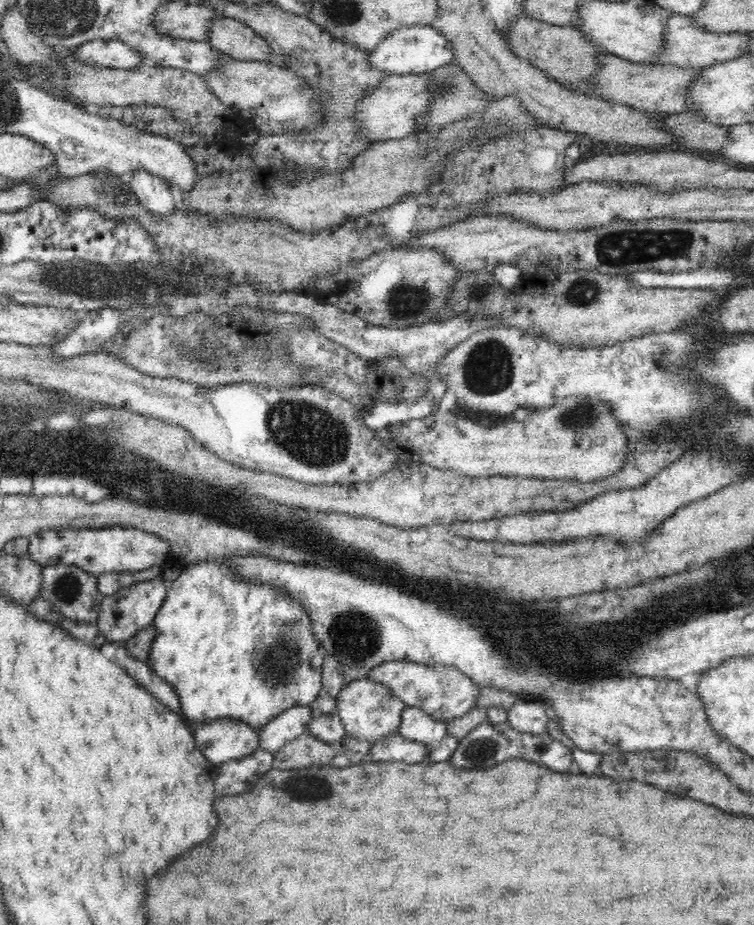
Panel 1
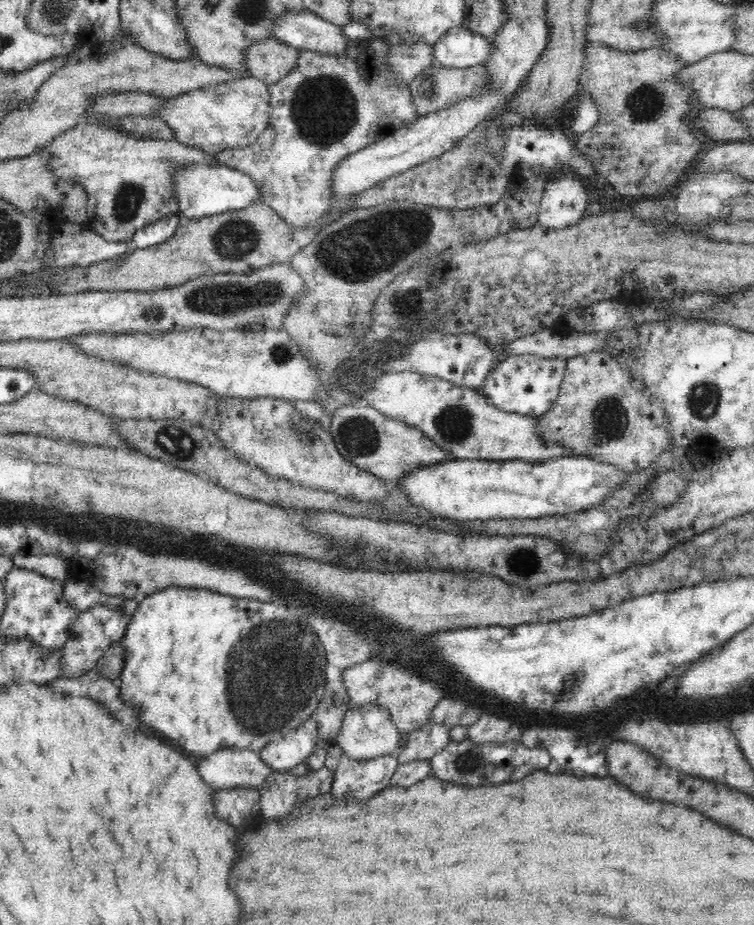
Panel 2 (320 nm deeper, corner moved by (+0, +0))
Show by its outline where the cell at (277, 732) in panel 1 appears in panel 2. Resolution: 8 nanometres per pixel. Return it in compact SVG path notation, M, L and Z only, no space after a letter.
M310 718L284 738L267 744L260 752L262 761L273 771L289 771L314 754L318 733L317 722Z

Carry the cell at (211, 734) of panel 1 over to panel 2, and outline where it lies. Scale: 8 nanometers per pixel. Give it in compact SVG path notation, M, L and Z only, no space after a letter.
M240 747L225 748L206 756L200 760L198 770L214 792L238 787L259 790L273 771L262 761L261 753Z

